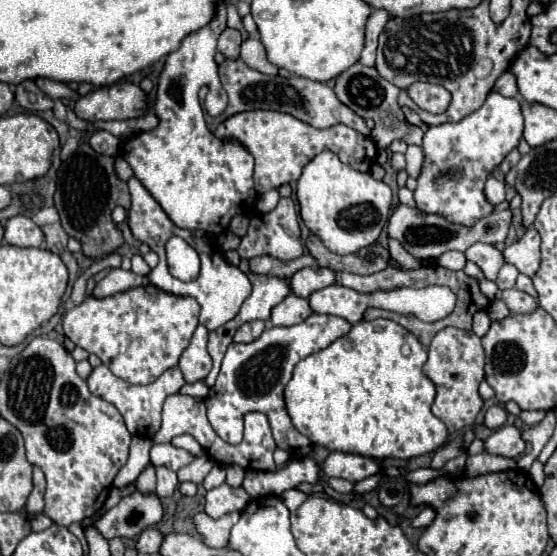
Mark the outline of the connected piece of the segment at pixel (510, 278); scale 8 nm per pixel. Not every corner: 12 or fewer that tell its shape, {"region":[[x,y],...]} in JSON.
{"region":[[504,265],[498,273],[496,285],[512,289],[516,285],[518,269]]}

